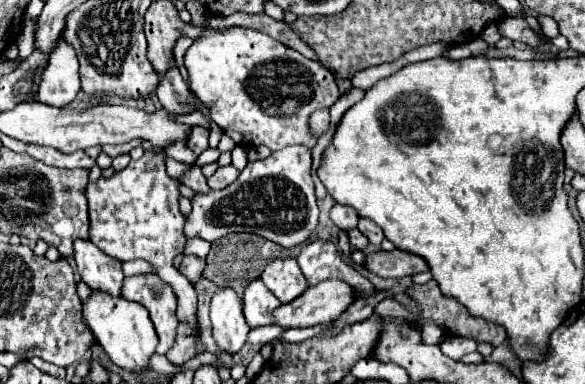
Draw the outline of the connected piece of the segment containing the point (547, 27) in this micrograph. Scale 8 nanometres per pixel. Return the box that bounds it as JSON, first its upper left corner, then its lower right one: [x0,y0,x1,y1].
[539,16,559,40]

